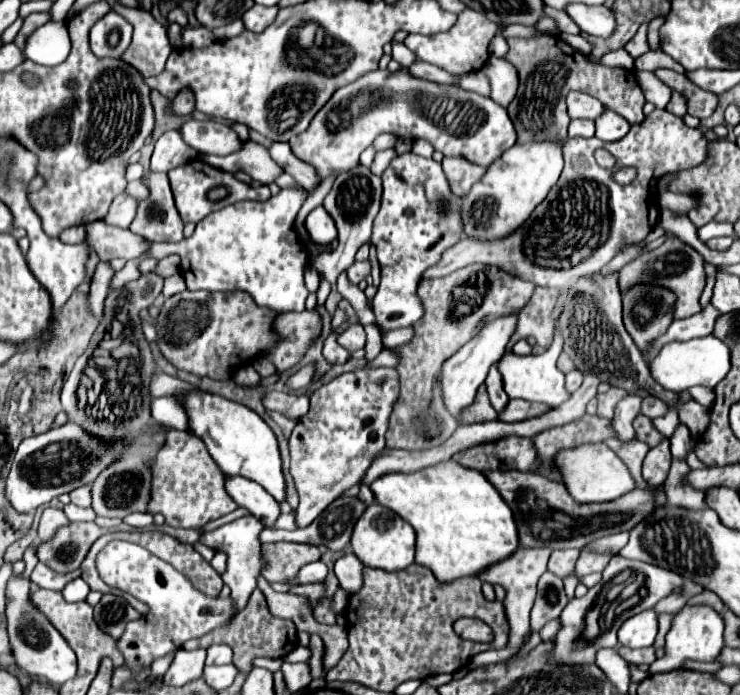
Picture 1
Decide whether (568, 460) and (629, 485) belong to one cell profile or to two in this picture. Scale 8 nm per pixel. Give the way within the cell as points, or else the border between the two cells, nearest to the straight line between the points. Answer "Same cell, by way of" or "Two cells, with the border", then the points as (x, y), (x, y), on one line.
Same cell, by way of (597, 471)

